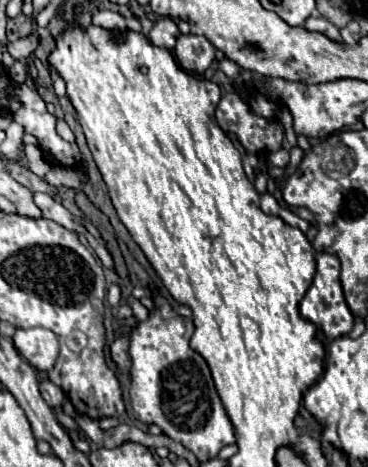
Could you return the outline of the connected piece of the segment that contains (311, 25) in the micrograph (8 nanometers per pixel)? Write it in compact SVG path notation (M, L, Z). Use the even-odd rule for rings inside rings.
M309 17L303 27L305 27L307 31L319 31L319 33L327 35L329 39L333 39L333 41L337 41L337 43L343 41L341 35L339 35L339 29L337 29L331 21L327 21L327 19L323 19L323 17Z

